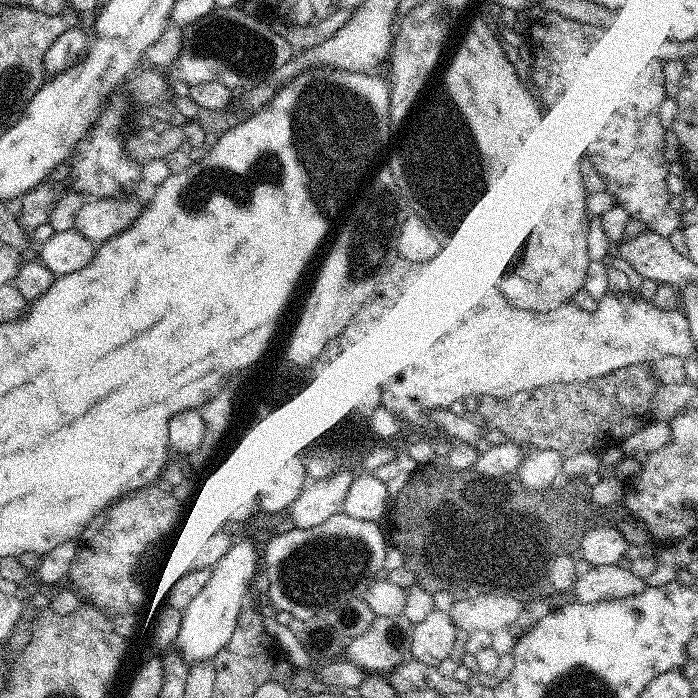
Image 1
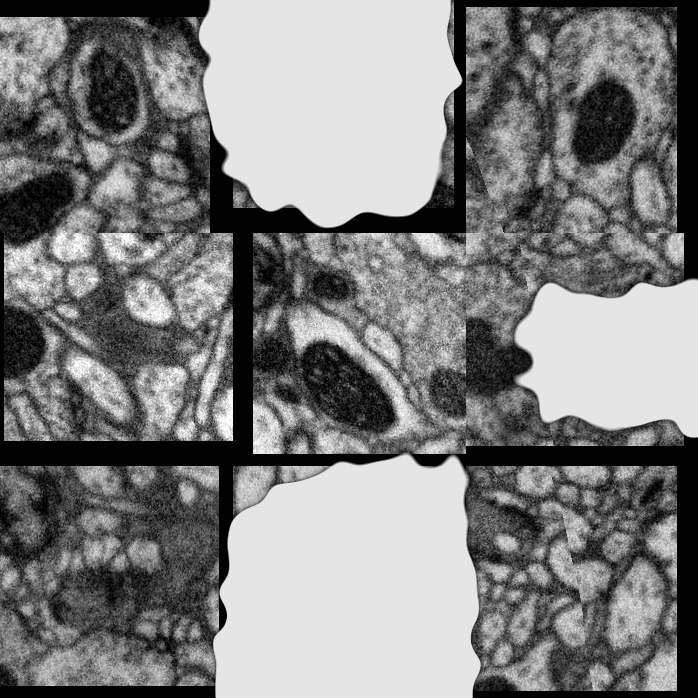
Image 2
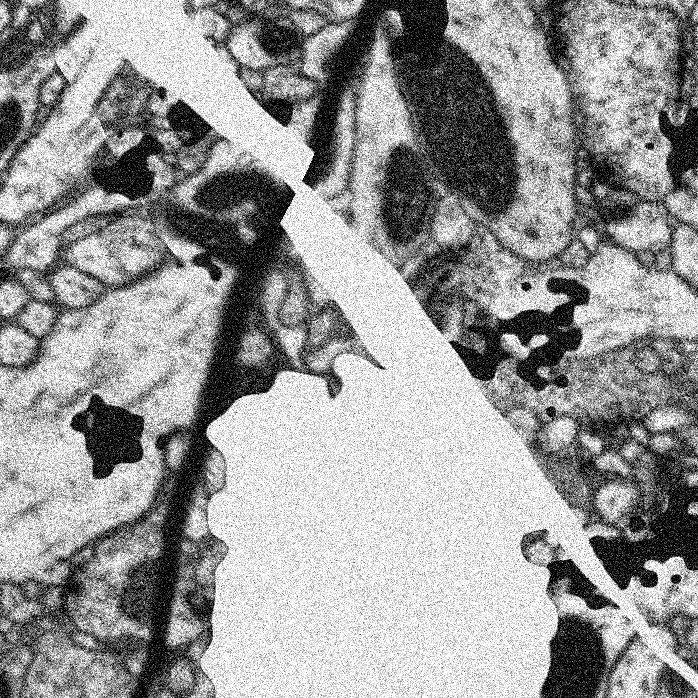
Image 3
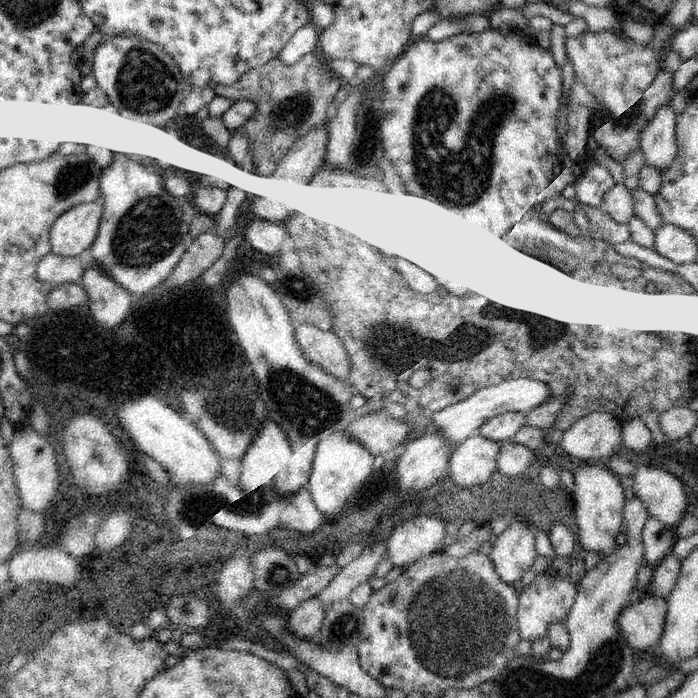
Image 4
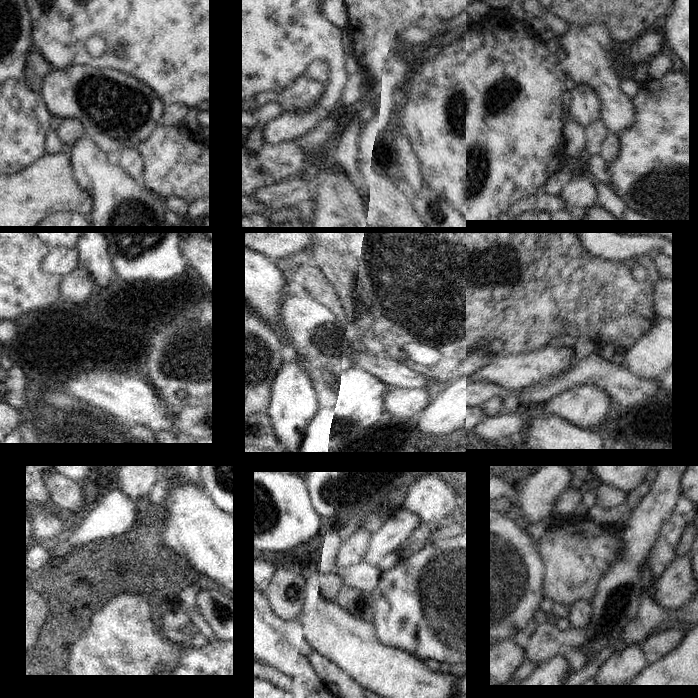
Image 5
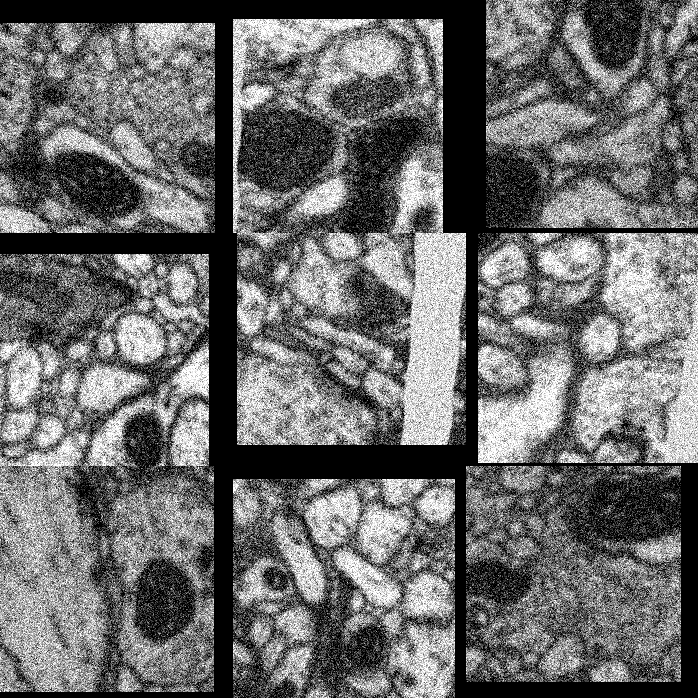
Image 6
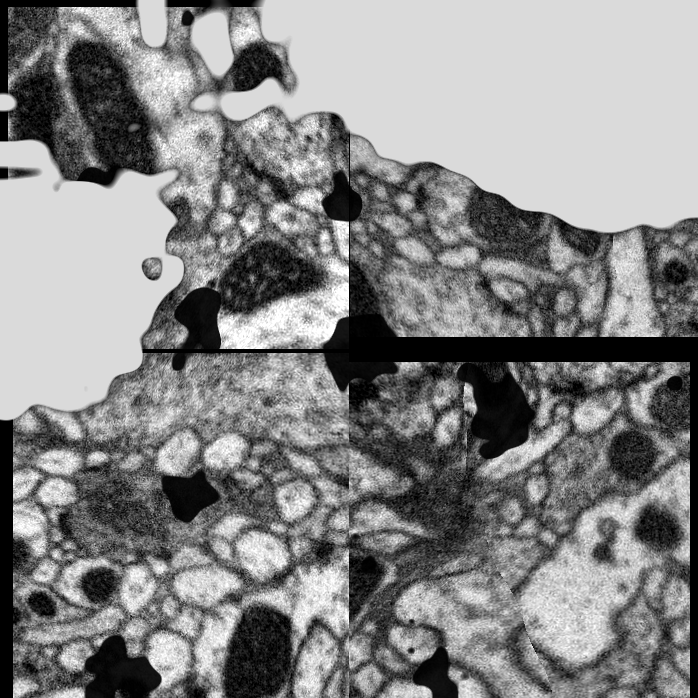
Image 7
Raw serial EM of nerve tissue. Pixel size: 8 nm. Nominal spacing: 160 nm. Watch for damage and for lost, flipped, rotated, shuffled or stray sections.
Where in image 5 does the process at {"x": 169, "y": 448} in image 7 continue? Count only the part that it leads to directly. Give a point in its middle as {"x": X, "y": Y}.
{"x": 587, "y": 405}

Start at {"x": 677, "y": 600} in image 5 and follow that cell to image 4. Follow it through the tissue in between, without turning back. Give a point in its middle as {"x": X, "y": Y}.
{"x": 643, "y": 627}

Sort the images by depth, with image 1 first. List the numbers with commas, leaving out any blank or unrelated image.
1, 3, 7, 6, 2, 4, 5

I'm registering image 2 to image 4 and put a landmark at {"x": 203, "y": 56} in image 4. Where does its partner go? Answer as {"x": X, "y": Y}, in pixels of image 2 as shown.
{"x": 179, "y": 89}

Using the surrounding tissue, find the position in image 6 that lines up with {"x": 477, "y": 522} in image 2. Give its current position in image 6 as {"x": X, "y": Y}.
{"x": 41, "y": 281}

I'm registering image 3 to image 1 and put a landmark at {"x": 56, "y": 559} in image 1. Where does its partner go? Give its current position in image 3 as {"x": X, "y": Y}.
{"x": 49, "y": 598}

